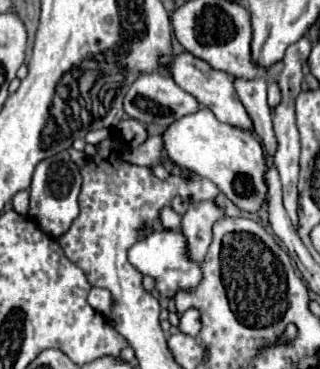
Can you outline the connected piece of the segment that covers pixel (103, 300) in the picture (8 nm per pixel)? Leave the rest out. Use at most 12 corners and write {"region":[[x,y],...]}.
{"region":[[92,288],[88,304],[102,316],[110,314],[112,298],[104,288]]}

